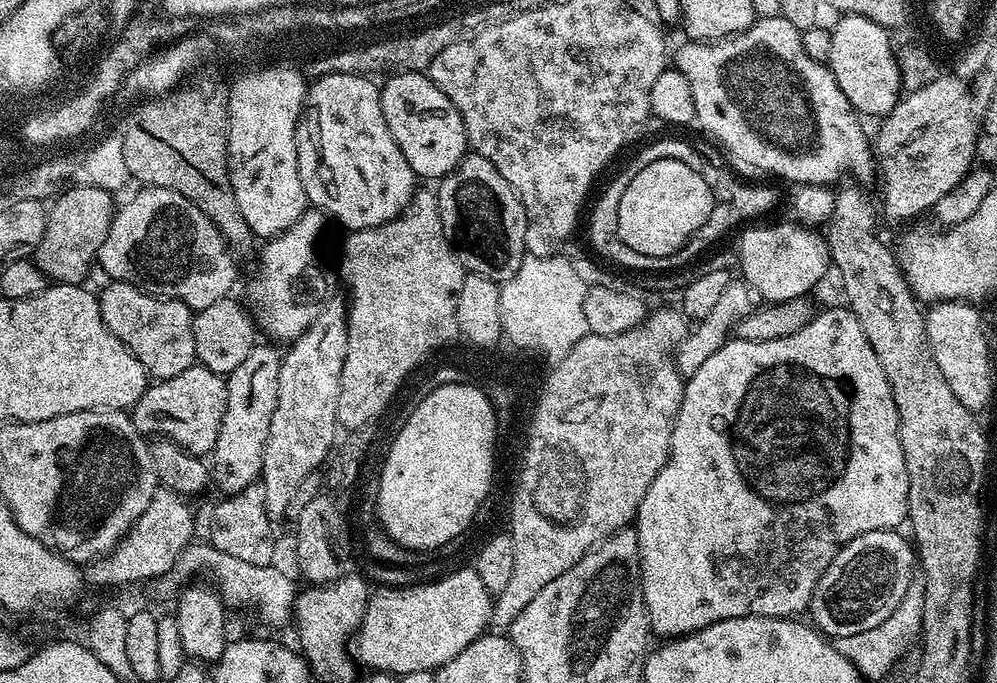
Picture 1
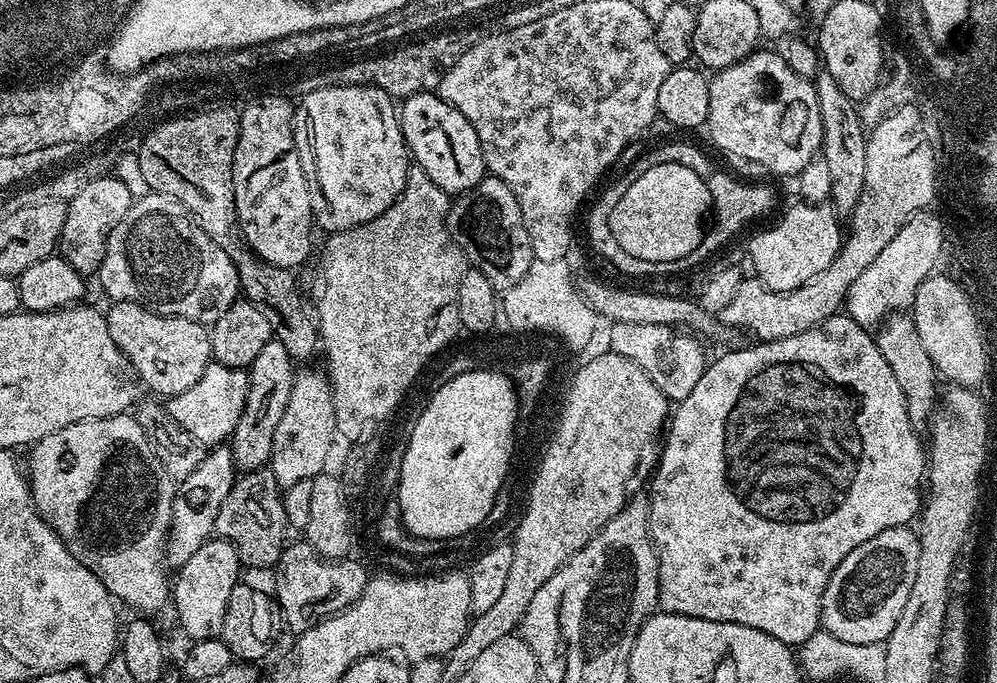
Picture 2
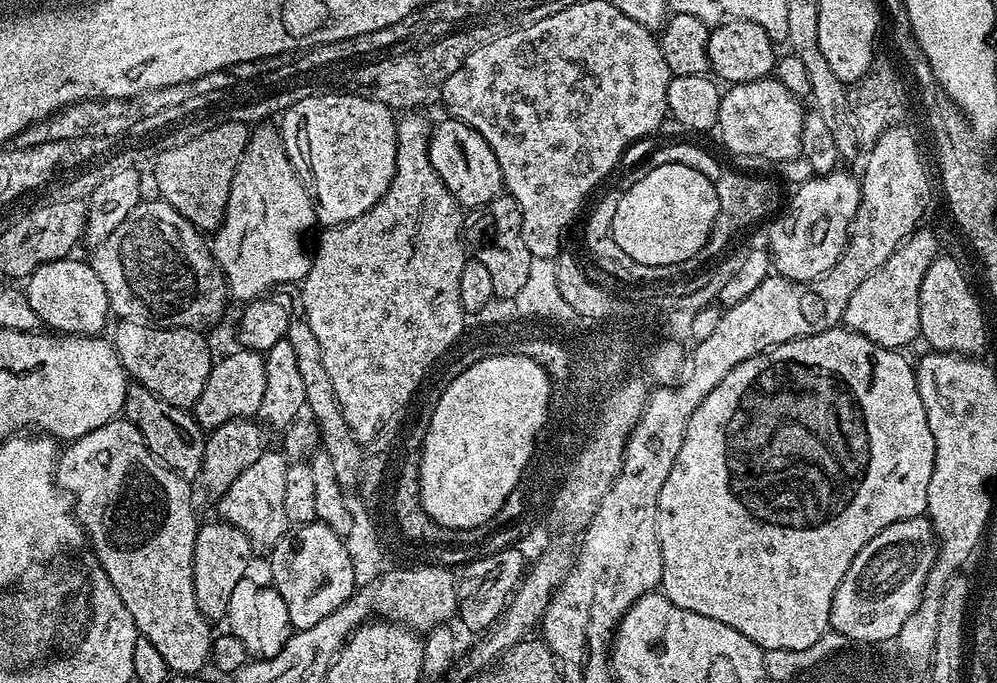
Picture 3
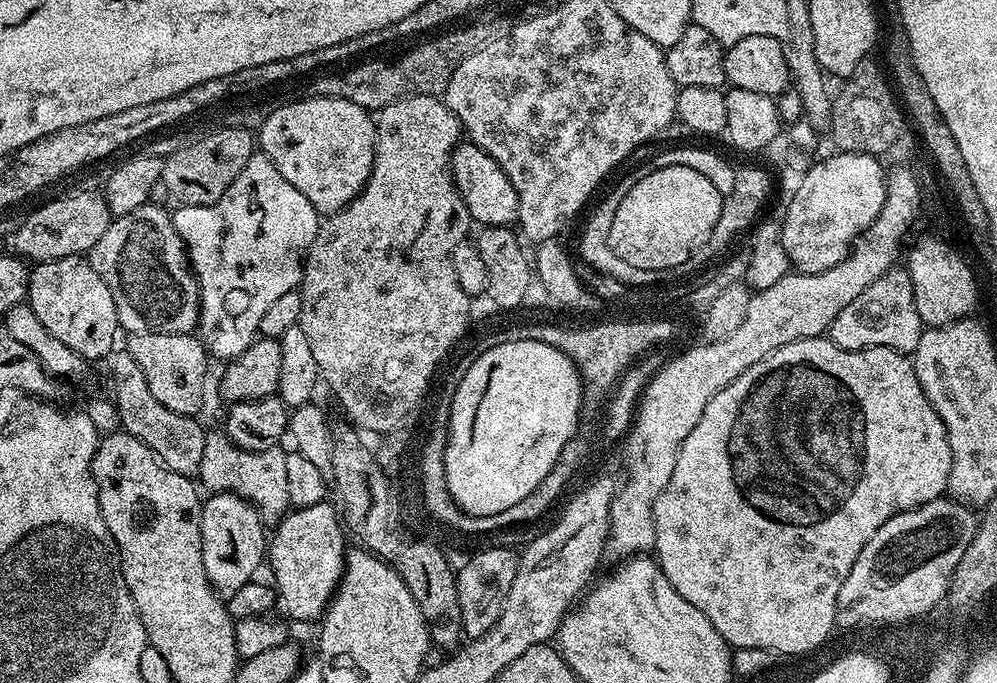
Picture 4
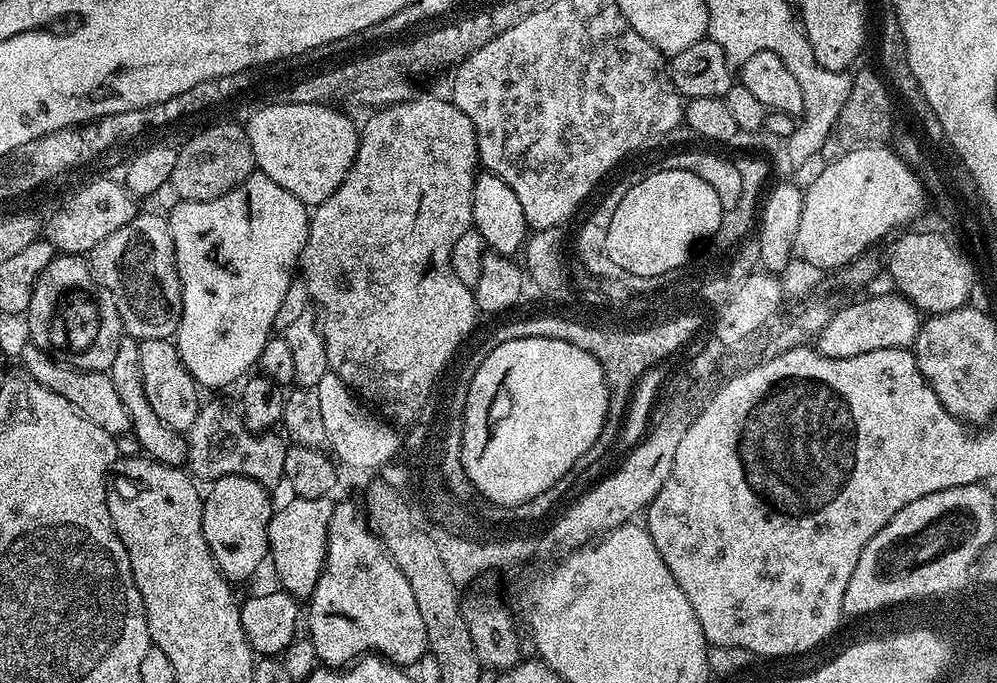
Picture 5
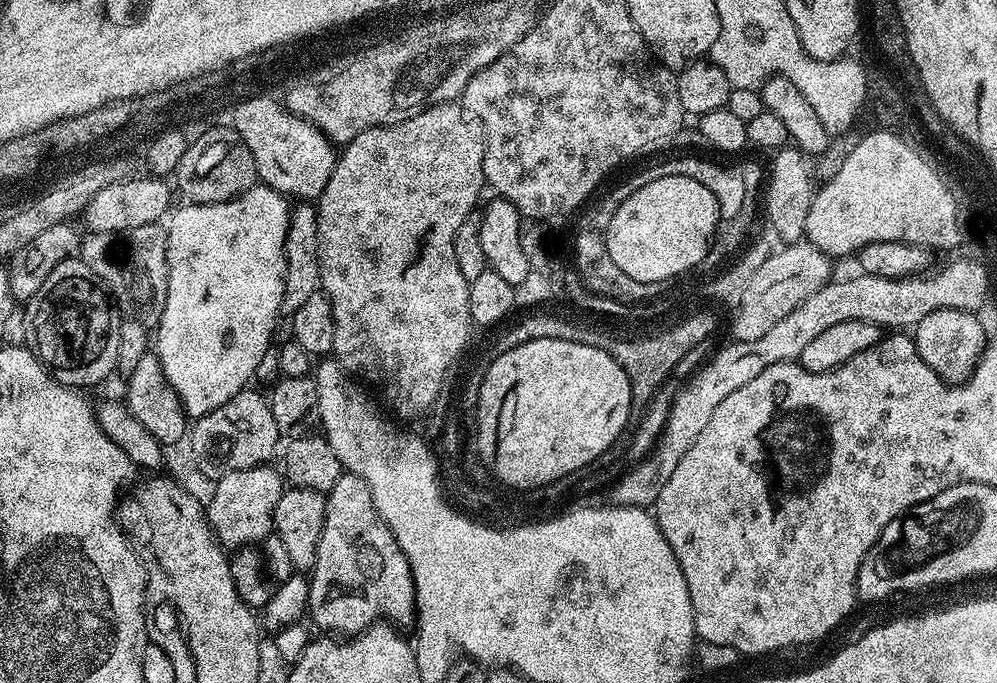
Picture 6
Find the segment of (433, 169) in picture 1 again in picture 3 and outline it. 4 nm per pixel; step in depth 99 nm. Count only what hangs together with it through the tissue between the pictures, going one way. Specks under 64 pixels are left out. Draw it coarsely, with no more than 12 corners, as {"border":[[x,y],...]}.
{"border":[[444,118],[428,153],[461,209],[501,195],[504,179],[478,130]]}

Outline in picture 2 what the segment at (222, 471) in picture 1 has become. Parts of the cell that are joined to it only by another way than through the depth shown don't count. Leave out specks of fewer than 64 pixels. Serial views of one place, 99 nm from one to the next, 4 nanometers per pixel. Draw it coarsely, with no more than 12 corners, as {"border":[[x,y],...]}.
{"border":[[282,342],[247,369],[248,397],[230,437],[241,473],[271,458],[297,376]]}

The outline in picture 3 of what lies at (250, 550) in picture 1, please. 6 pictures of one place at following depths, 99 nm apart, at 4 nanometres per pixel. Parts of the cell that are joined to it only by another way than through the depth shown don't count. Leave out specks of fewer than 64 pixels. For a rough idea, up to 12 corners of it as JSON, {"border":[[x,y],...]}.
{"border":[[264,452],[218,500],[219,519],[271,553],[290,527],[290,460]]}

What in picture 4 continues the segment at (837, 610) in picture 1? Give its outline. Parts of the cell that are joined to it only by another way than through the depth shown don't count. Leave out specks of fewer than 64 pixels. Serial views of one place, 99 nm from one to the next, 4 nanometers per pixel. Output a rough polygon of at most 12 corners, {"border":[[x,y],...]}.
{"border":[[941,498],[891,516],[843,583],[850,630],[922,612],[978,516]]}

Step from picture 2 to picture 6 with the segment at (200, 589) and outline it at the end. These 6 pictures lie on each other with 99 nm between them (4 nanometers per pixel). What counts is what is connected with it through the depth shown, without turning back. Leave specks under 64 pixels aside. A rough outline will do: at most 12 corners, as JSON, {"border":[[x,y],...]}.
{"border":[[271,465],[231,471],[206,505],[216,538],[233,549],[273,531],[284,491]]}

